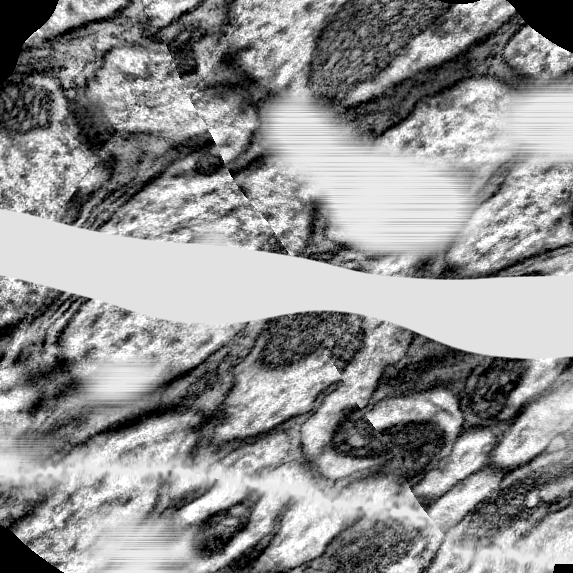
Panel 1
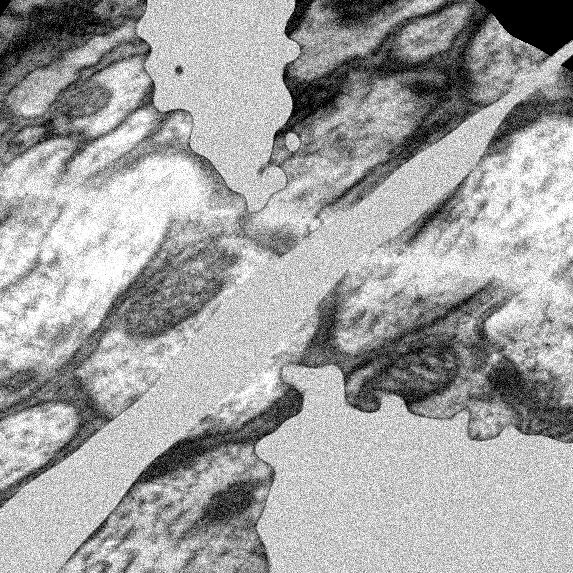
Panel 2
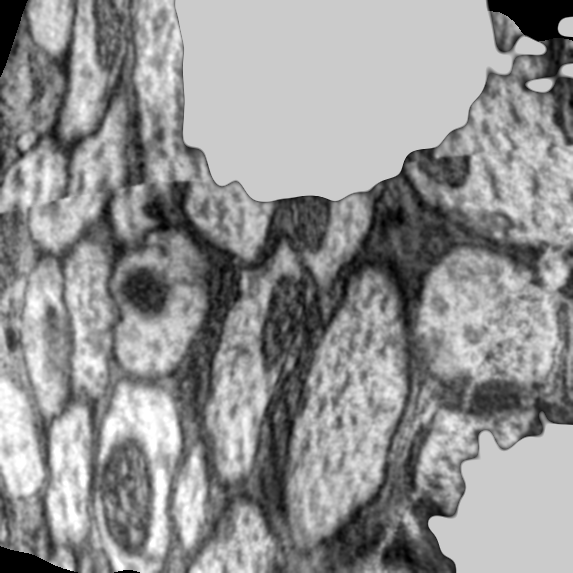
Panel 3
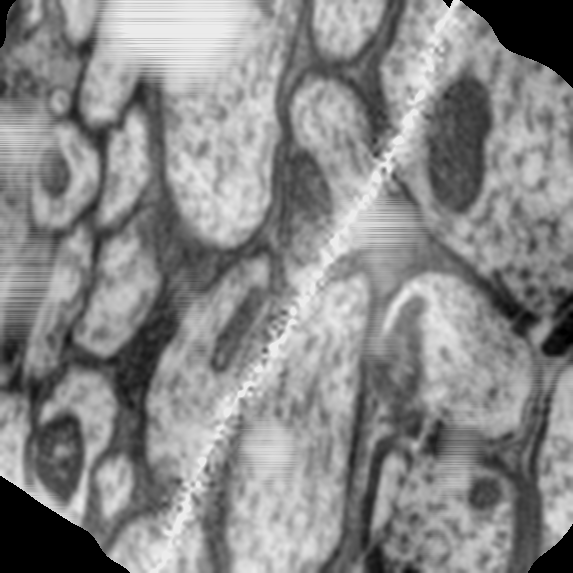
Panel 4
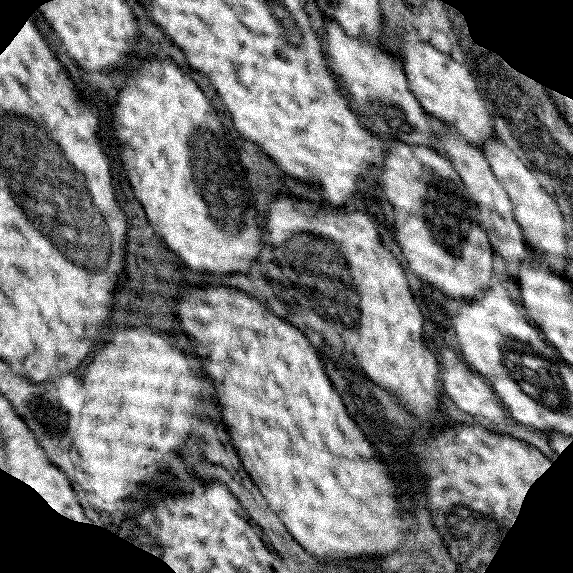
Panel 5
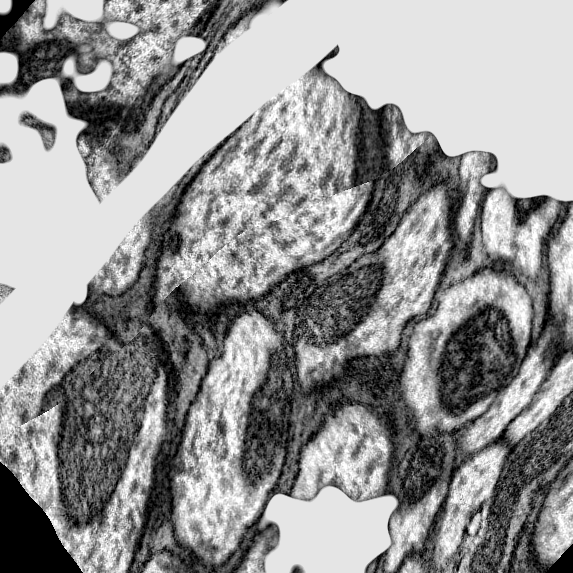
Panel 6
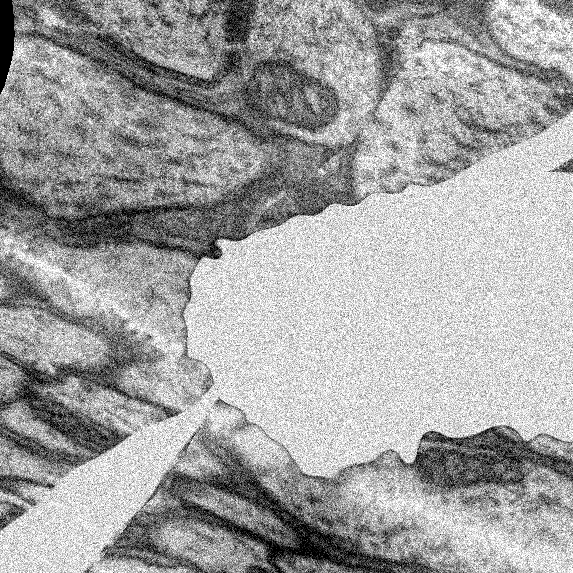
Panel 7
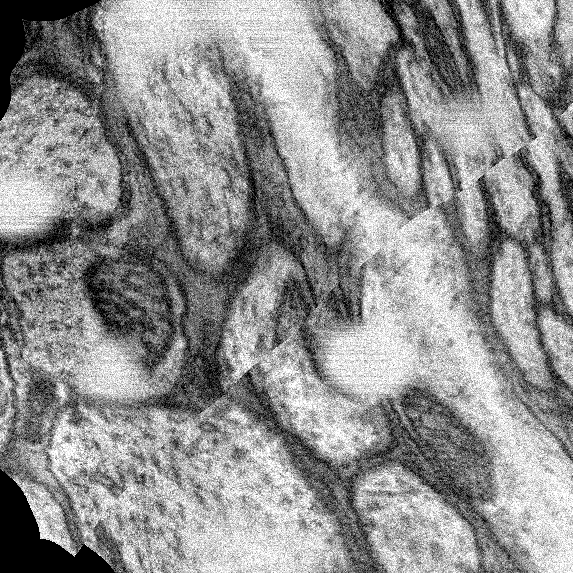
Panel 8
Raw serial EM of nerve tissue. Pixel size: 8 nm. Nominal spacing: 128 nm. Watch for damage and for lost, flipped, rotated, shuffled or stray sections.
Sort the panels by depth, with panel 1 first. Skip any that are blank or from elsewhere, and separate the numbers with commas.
1, 6, 5, 3, 4, 2, 7, 8

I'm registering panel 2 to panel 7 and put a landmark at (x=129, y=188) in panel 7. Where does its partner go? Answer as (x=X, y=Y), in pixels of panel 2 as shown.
(x=461, y=222)

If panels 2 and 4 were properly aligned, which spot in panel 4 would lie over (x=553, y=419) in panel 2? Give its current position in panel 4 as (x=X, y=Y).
(x=506, y=481)

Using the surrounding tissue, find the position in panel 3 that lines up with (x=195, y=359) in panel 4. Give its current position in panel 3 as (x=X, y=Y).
(x=245, y=355)

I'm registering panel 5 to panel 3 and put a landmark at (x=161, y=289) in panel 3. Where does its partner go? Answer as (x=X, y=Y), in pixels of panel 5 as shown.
(x=438, y=207)

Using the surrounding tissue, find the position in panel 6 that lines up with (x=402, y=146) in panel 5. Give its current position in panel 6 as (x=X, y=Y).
(x=434, y=424)

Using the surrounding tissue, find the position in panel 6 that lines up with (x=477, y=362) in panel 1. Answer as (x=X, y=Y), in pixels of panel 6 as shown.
(x=389, y=474)

